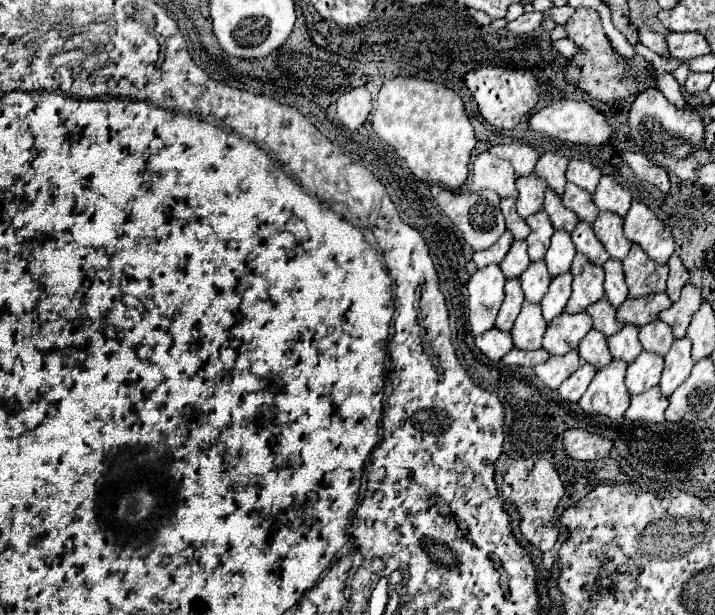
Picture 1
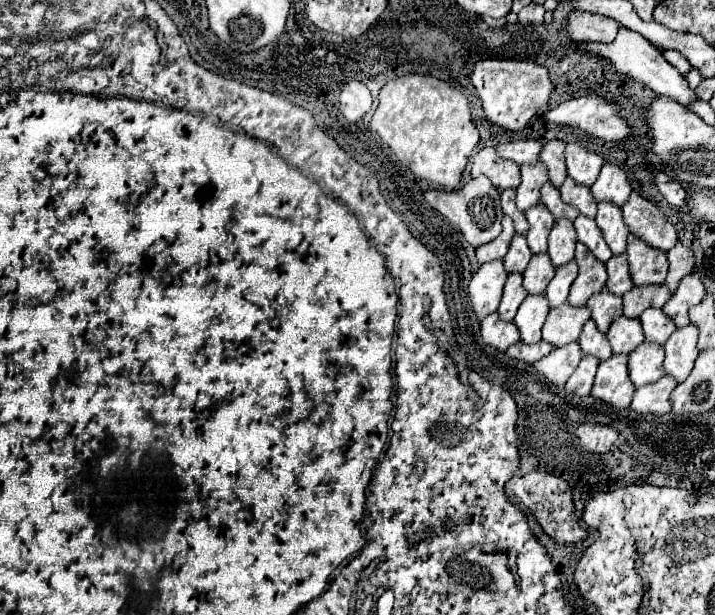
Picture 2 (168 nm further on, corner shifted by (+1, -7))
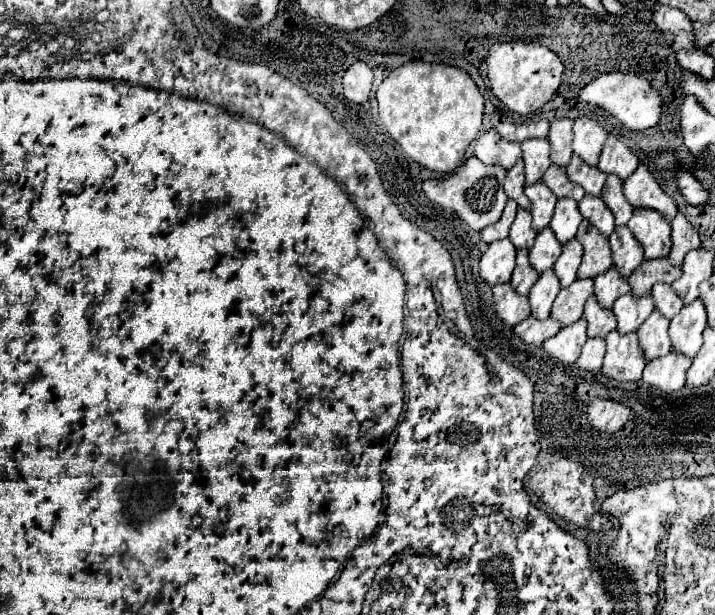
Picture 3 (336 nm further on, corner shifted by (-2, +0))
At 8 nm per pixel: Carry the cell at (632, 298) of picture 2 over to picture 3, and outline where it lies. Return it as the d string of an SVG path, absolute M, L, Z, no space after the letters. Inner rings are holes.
M661 258L661 260L643 260L637 268L637 272L633 272L633 276L629 276L629 284L631 284L631 292L635 296L643 296L645 292L649 292L653 288L653 284L657 282L675 282L681 276L681 268L673 266L669 258Z

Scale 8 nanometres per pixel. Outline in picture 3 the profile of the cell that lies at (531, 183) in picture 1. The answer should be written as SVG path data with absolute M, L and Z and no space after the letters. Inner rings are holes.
M525 140L525 144L521 144L523 148L523 160L525 160L525 178L527 184L533 184L535 180L541 180L541 176L545 174L545 170L549 168L551 160L549 160L549 140Z

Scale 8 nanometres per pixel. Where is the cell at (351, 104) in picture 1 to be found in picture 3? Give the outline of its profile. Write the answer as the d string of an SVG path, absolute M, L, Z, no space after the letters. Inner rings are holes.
M353 62L349 70L343 76L343 88L345 88L345 98L351 102L365 102L373 84L373 70L365 62Z

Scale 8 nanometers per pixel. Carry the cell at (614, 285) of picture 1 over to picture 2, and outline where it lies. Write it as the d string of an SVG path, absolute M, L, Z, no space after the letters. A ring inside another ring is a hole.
M626 255L612 257L608 263L610 263L610 269L608 269L606 289L608 289L610 293L622 297L624 293L628 293L628 291L632 289L632 279L630 279L630 271L628 271Z

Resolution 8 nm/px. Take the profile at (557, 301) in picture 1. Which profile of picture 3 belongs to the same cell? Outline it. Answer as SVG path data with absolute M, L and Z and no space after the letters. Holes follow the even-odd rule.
M575 238L569 240L569 244L563 246L563 252L553 266L563 288L567 288L577 278L577 268L581 264L581 256L583 256L583 248Z

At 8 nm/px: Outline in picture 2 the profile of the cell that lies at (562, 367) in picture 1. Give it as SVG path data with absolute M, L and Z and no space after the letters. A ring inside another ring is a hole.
M570 343L566 347L552 349L550 355L534 363L534 369L542 373L548 381L552 381L554 385L564 385L568 377L574 373L574 369L578 367L580 359L582 359L582 351L578 343Z

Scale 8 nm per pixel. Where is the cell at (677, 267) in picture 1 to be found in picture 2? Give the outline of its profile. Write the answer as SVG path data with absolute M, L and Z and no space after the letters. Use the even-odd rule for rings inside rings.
M676 243L672 251L668 251L668 263L670 263L670 271L668 271L664 285L670 289L670 293L674 293L678 289L680 279L692 273L692 267L694 267L692 251L684 247L682 243Z

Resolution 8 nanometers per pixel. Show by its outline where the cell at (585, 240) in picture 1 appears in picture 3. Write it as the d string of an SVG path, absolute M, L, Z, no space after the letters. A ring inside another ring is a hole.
M585 196L581 202L579 202L579 210L583 214L583 218L587 218L595 228L599 228L605 236L609 236L615 228L615 222L613 222L613 212L607 208L607 204L597 198L597 196Z

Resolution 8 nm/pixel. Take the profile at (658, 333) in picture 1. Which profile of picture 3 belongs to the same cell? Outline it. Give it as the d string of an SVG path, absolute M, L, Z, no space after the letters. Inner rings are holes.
M655 284L651 294L655 298L655 308L665 318L673 318L683 308L683 304L685 304L681 300L681 296L677 296L677 292L673 292L673 288L669 284Z

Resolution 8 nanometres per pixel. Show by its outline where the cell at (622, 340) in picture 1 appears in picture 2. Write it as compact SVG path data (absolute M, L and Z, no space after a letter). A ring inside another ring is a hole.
M624 315L612 323L612 327L606 335L608 335L610 347L616 355L630 355L630 351L634 351L634 347L638 347L644 341L640 321L626 319Z

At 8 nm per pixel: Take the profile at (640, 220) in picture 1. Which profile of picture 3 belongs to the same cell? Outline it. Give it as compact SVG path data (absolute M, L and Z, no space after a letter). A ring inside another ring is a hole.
M643 162L637 166L633 176L623 182L623 194L635 208L653 208L661 212L667 220L673 220L673 216L677 214L675 200L661 190L657 178Z

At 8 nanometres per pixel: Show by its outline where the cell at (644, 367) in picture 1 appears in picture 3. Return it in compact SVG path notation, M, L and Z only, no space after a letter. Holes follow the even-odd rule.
M653 310L649 314L649 318L641 324L637 334L639 334L639 342L645 350L645 360L655 360L655 358L669 354L671 340L669 340L667 330L669 330L669 320L665 316L661 316L661 312L657 312L657 310Z

